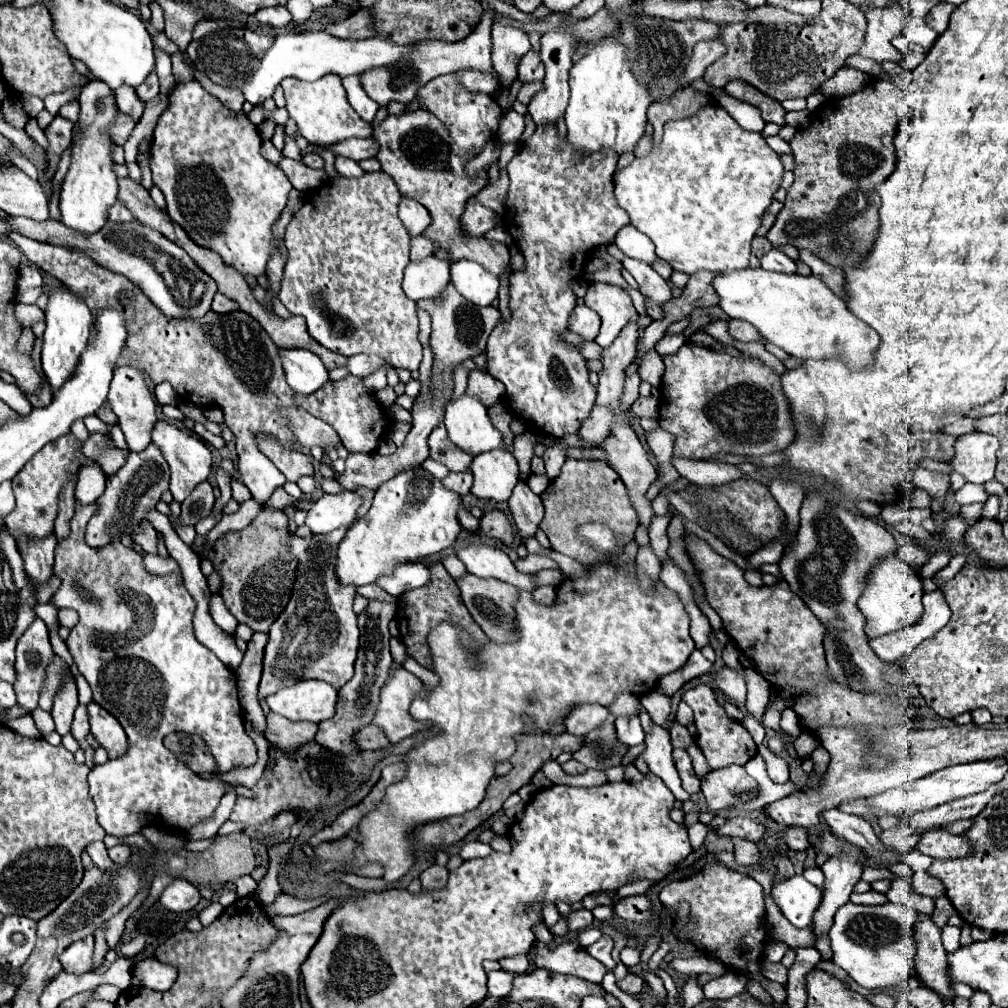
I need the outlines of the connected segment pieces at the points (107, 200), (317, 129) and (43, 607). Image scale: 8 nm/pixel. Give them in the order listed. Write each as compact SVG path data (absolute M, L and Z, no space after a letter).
M90 80L80 90L78 102L80 102L80 116L76 122L78 136L72 142L72 162L62 182L60 212L62 212L62 222L66 226L70 226L76 232L92 234L104 226L108 208L116 202L116 194L118 194L118 178L114 174L114 162L112 162L114 142L110 140L110 128L114 124L118 108L112 90L102 80Z
M336 74L322 76L320 80L314 80L314 82L284 78L282 90L286 96L286 110L288 110L290 118L298 124L300 134L310 144L332 146L346 138L370 138L372 136L372 126L368 122L364 122L354 112L354 108L348 104L340 76L336 76Z
M46 602L46 604L38 604L36 606L36 616L42 618L48 626L48 630L58 622L58 608L52 604L52 602Z

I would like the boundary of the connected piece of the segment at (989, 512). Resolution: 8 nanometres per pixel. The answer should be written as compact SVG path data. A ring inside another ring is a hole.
M996 495L989 496L985 506L982 509L981 517L987 519L994 519L1000 508L1000 499Z

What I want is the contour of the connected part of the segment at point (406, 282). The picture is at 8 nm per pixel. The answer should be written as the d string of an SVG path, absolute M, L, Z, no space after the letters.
M434 256L424 258L422 262L410 262L404 270L402 290L404 294L418 302L422 298L434 298L450 280L450 266Z

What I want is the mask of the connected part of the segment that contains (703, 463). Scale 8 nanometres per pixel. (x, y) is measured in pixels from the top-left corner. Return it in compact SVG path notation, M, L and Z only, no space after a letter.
M672 458L672 464L680 476L684 476L696 486L718 486L718 484L726 484L744 476L738 466L726 464L726 462Z

